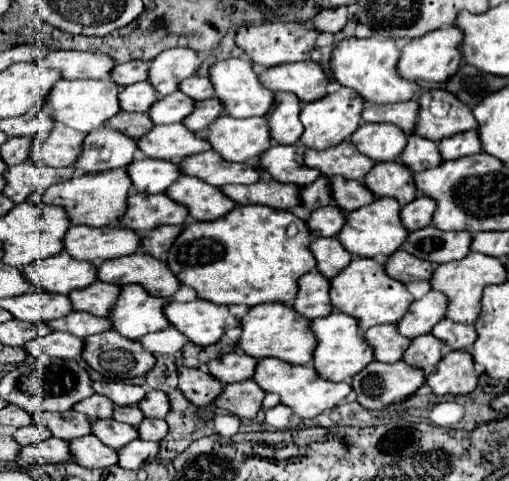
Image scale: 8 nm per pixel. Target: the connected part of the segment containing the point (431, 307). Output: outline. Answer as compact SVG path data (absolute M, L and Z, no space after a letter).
M430 291L428 295L410 305L408 313L402 317L402 321L398 321L398 333L408 339L430 333L432 327L444 319L446 305L448 301L442 293Z

